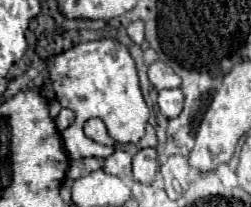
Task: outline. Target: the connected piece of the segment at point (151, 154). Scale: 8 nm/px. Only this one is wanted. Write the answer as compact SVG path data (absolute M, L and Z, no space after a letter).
M141 148L133 156L133 172L131 176L141 184L151 184L155 178L159 166L157 166L157 150L155 148Z

